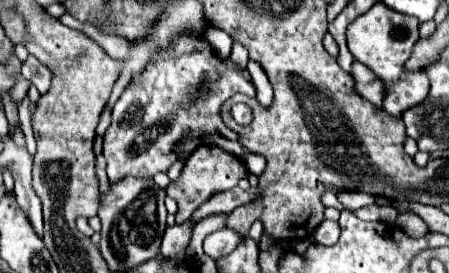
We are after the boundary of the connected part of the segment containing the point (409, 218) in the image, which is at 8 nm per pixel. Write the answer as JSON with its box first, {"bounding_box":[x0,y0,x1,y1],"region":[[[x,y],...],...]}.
{"bounding_box":[396,213,428,237],"region":[[[400,213],[396,225],[410,237],[424,237],[424,233],[428,233],[428,227],[424,225],[422,217],[416,213]]]}

